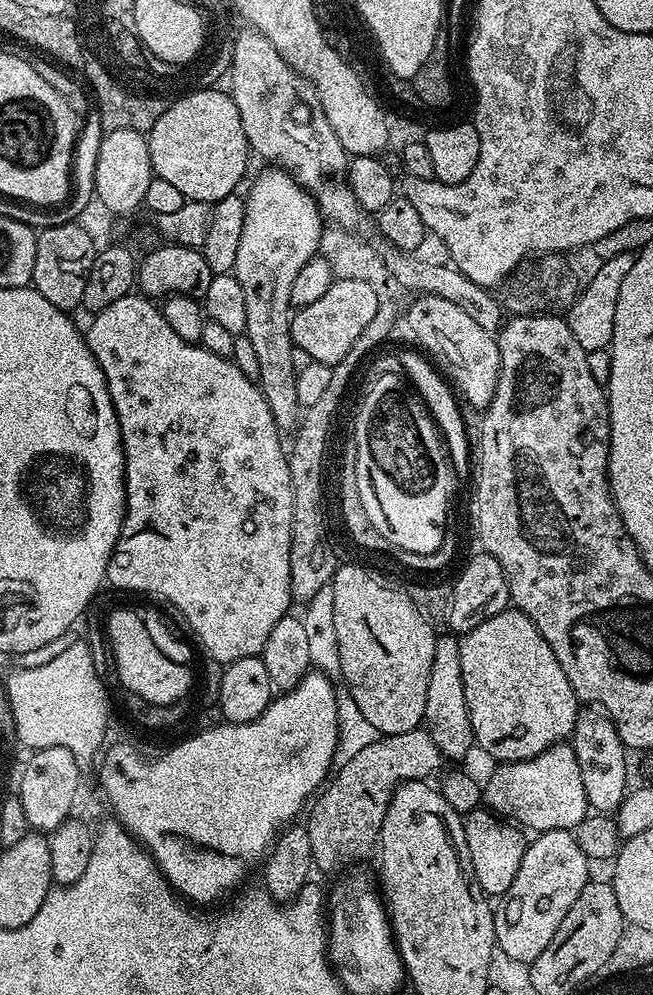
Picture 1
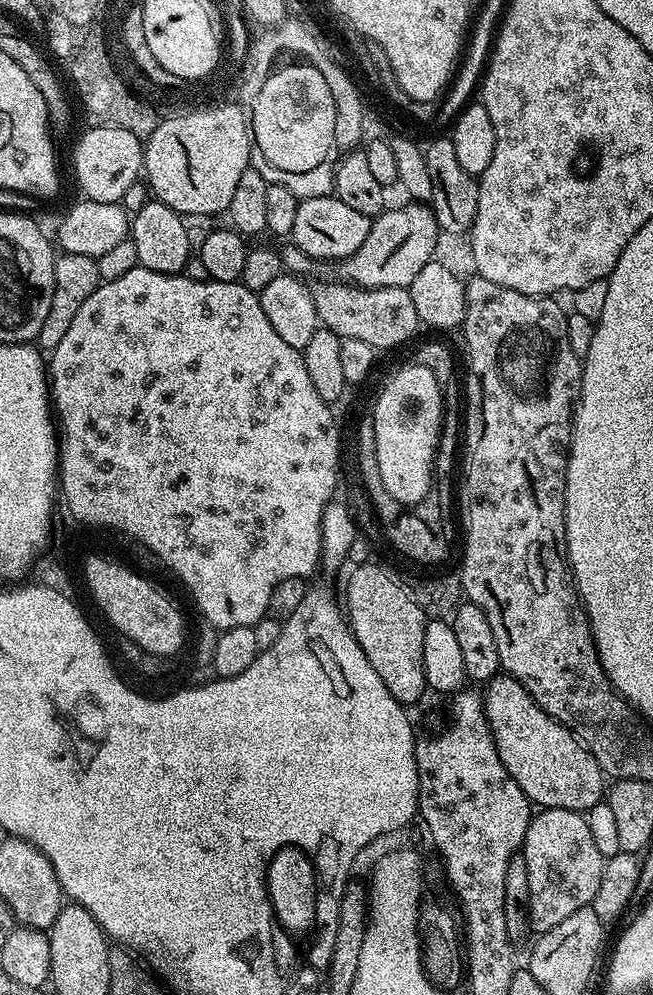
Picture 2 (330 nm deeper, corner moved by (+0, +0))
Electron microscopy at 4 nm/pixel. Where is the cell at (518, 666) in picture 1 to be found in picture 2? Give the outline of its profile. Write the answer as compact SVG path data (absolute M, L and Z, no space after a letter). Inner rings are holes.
M497 674L487 681L483 689L484 716L488 719L488 725L492 728L492 737L496 743L498 756L506 766L506 770L518 786L531 800L533 805L545 808L565 808L571 812L585 813L595 804L601 803L606 796L606 777L604 771L598 766L598 762L580 743L580 739L569 728L562 726L546 710L534 702L534 698L525 688L519 684L513 676Z

